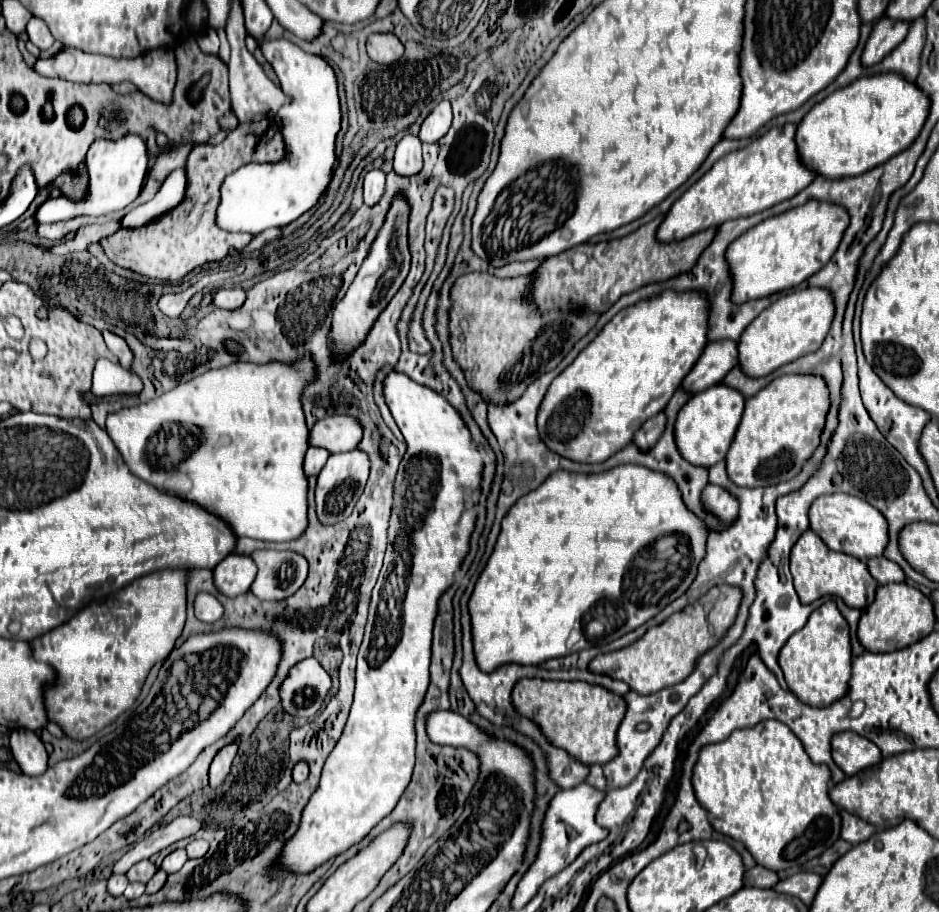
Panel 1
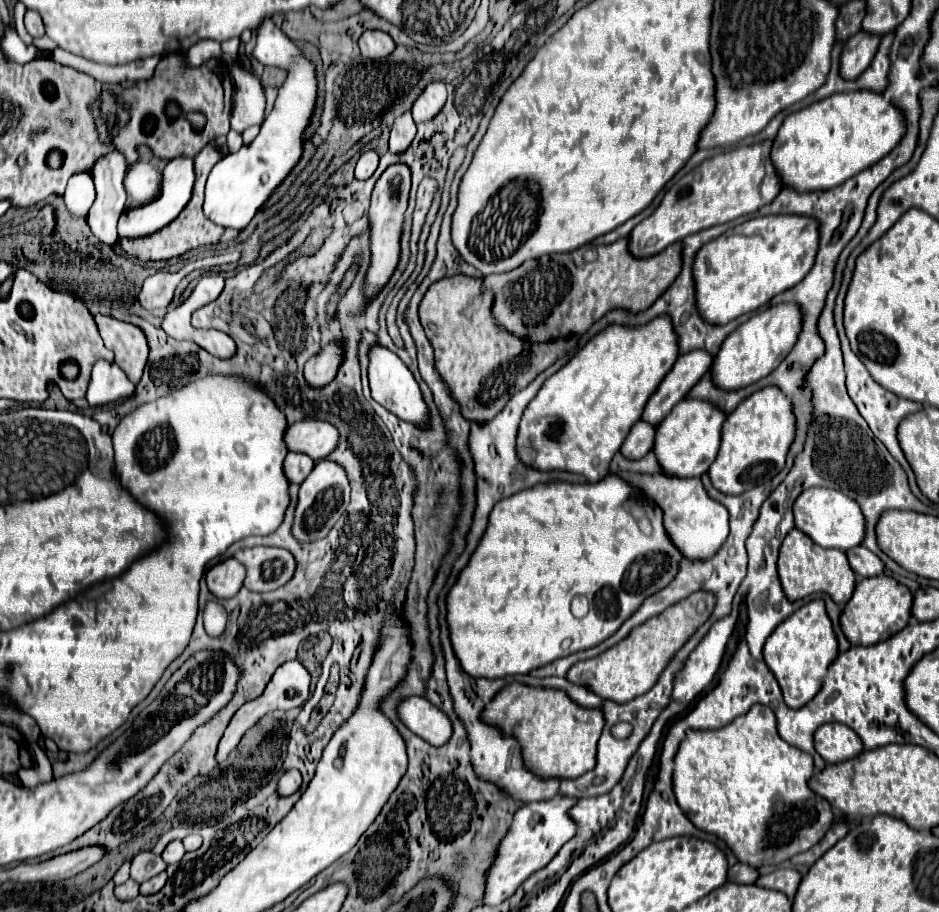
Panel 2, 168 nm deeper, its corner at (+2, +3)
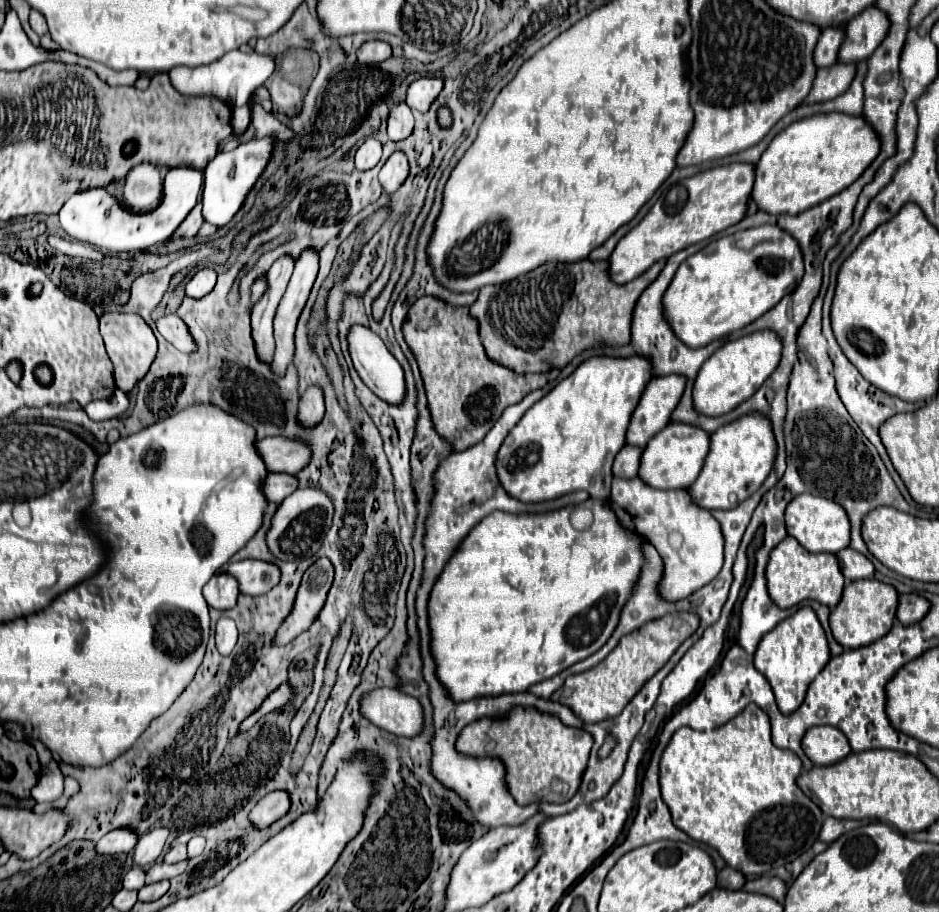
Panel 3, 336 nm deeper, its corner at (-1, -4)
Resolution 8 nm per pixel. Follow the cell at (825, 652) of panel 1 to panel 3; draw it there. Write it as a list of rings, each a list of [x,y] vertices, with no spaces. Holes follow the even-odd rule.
[[[800,607],[794,615],[786,617],[774,631],[766,633],[764,639],[758,643],[758,651],[754,653],[754,667],[768,677],[768,683],[774,691],[778,709],[782,713],[796,711],[804,697],[810,681],[824,669],[830,659],[830,649],[826,643],[826,635],[822,625],[818,623],[816,613],[810,607]]]

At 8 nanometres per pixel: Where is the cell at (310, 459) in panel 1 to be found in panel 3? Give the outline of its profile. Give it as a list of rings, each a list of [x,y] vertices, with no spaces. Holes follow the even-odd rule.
[[[270,473],[266,477],[266,487],[262,487],[268,503],[280,503],[284,497],[296,491],[296,479],[286,473]]]

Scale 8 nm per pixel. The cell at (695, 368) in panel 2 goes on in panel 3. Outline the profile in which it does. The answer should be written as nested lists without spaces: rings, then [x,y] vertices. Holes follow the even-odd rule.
[[[680,375],[670,377],[652,377],[652,381],[644,387],[638,407],[632,413],[626,445],[646,447],[646,443],[670,423],[670,415],[678,405],[686,379]]]

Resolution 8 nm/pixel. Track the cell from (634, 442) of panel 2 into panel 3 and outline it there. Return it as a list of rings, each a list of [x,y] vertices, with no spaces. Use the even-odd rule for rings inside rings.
[[[622,447],[622,451],[616,455],[614,459],[614,477],[620,479],[634,479],[634,475],[638,475],[638,465],[640,465],[640,455],[642,449],[640,447]]]

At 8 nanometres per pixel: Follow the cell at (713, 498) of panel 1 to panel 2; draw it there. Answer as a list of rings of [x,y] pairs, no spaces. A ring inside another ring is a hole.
[[[621,472],[627,482],[641,488],[647,496],[651,496],[665,512],[663,524],[667,534],[675,542],[675,546],[683,552],[685,558],[707,560],[717,548],[725,542],[729,534],[729,512],[717,500],[707,496],[707,490],[701,484],[701,478],[675,478],[675,476],[641,476],[631,472]]]

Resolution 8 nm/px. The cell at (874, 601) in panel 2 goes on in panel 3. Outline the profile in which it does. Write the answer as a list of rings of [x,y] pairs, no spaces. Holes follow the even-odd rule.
[[[876,579],[852,581],[850,585],[844,587],[840,603],[830,611],[832,635],[844,649],[856,649],[874,643],[876,639],[880,639],[890,631],[896,619],[896,607],[898,607],[898,593],[892,585],[880,583]]]

